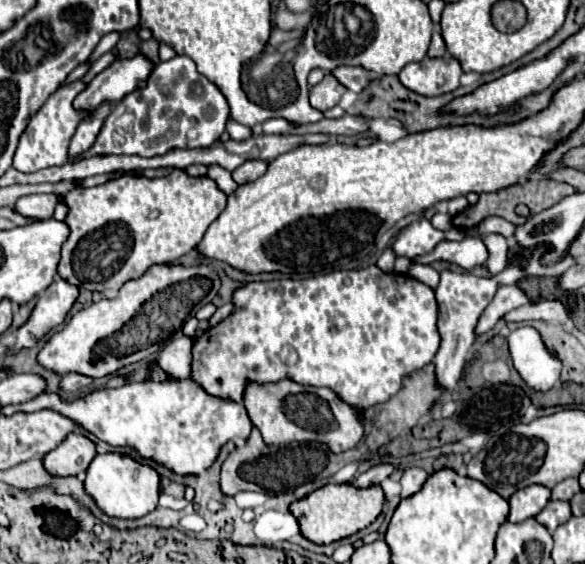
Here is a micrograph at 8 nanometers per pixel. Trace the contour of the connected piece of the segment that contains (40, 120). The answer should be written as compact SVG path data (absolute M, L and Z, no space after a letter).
M75 80L67 86L61 86L57 88L57 92L51 94L51 98L41 106L41 110L31 118L29 126L25 128L21 140L19 140L19 146L17 146L17 152L13 156L13 168L23 172L23 174L31 174L31 172L37 172L37 170L43 170L43 168L51 168L51 166L63 166L67 160L69 160L69 142L79 126L79 122L83 122L85 118L91 116L91 112L87 110L77 110L73 108L73 100L75 96L85 90L87 84L81 82L81 80Z

